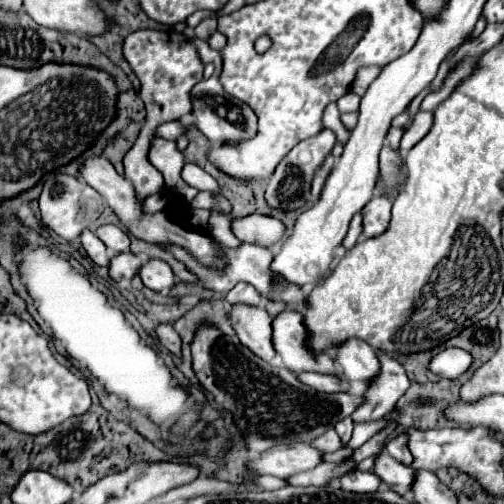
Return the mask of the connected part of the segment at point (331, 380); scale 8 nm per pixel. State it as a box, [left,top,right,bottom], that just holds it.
[297,372,349,392]

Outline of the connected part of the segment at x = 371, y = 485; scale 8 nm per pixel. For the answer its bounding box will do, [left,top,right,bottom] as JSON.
[341,472,381,494]

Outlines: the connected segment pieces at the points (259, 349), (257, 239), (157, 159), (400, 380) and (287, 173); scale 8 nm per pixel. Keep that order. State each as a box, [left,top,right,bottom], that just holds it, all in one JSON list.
[[231,304,275,362],[231,214,285,246],[149,138,197,204],[351,352,409,422],[265,128,337,210]]

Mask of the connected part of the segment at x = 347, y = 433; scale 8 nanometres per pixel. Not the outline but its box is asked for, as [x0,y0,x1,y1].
[335,418,353,448]

